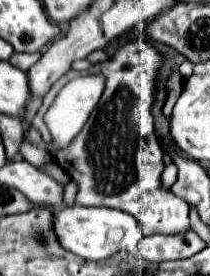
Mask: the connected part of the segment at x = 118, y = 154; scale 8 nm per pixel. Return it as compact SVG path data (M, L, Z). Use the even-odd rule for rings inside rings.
M140 38L127 42L127 45L123 45L109 61L92 65L89 73L101 73L105 77L103 97L95 107L95 111L91 113L89 121L85 123L83 131L73 139L73 143L67 149L55 155L55 161L79 185L79 193L75 199L79 205L99 205L131 213L139 221L143 235L155 235L155 233L173 235L191 229L189 205L181 201L181 197L177 197L175 193L161 189L163 149L155 135L155 125L151 115L153 81L159 67L161 67L161 55L153 49L151 43Z

